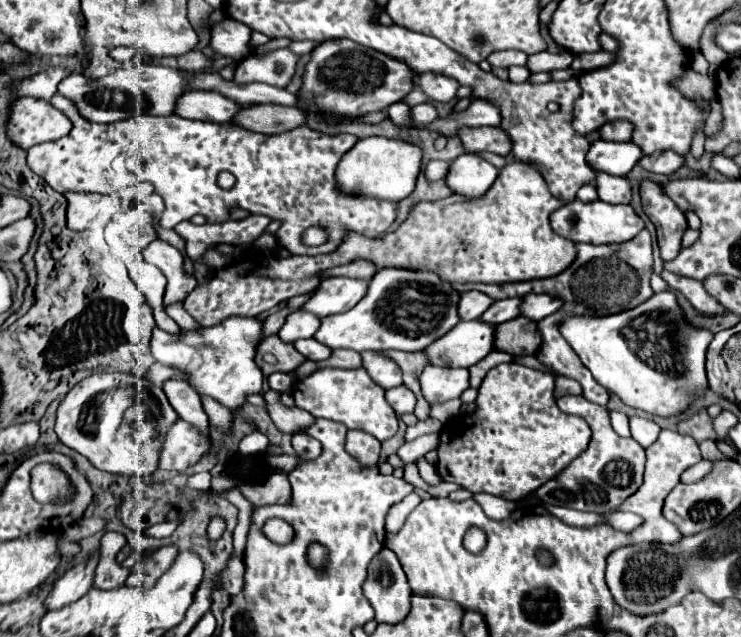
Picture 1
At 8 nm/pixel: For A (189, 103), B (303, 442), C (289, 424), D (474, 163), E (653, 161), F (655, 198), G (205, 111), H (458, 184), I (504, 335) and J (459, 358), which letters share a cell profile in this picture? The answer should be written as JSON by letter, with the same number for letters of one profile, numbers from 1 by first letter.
{"A":1,"B":2,"C":3,"D":4,"E":5,"F":6,"G":1,"H":4,"I":7,"J":8}

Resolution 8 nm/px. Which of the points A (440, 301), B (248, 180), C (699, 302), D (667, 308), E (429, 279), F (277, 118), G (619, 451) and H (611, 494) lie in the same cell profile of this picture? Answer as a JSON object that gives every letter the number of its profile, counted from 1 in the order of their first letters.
{"A":1,"B":2,"C":3,"D":4,"E":1,"F":5,"G":6,"H":6}

